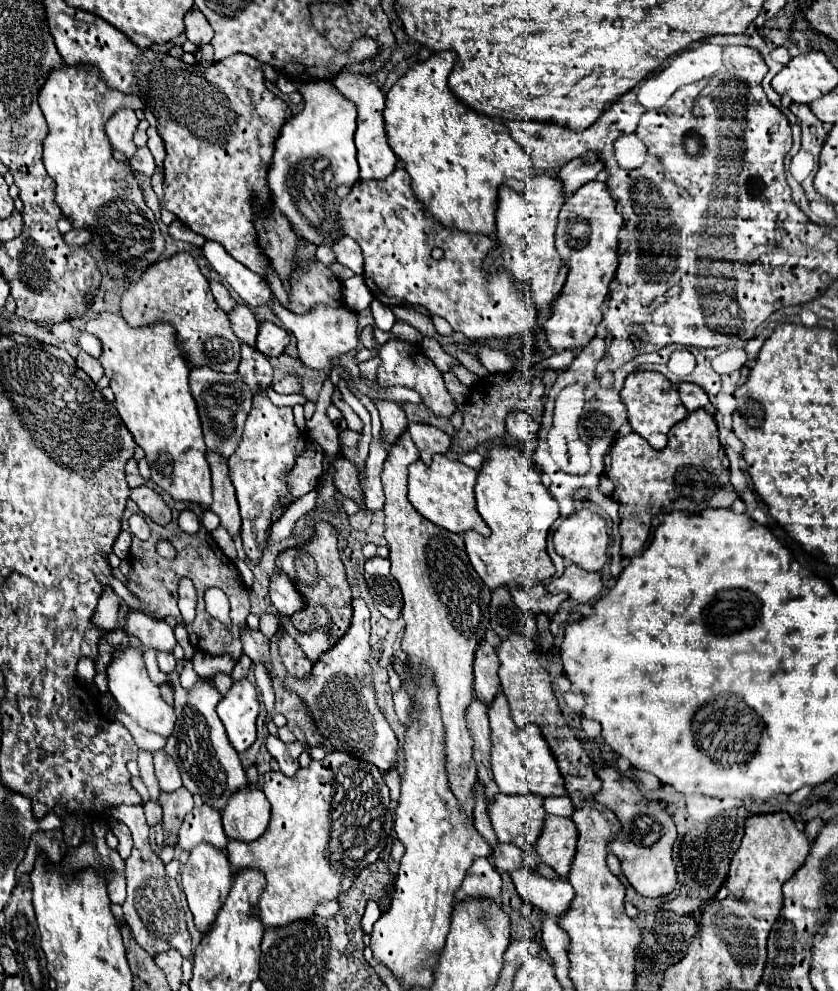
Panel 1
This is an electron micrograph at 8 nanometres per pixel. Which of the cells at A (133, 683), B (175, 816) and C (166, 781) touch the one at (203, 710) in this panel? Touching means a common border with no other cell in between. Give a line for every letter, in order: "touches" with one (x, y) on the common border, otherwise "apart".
A: touches (175, 721)
B: touches (188, 790)
C: touches (176, 764)

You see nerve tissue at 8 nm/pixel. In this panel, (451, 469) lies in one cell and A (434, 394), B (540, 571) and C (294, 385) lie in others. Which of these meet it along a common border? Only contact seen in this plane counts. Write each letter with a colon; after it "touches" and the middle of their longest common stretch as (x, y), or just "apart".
A: apart
B: touches (479, 514)
C: apart

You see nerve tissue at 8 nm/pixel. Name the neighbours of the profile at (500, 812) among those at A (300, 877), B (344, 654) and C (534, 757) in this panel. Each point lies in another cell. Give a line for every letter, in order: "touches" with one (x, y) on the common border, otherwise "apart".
A: apart
B: apart
C: touches (513, 794)

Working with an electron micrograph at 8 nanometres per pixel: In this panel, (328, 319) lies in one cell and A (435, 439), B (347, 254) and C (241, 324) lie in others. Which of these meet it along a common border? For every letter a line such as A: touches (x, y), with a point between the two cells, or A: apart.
A: apart
B: apart
C: apart

